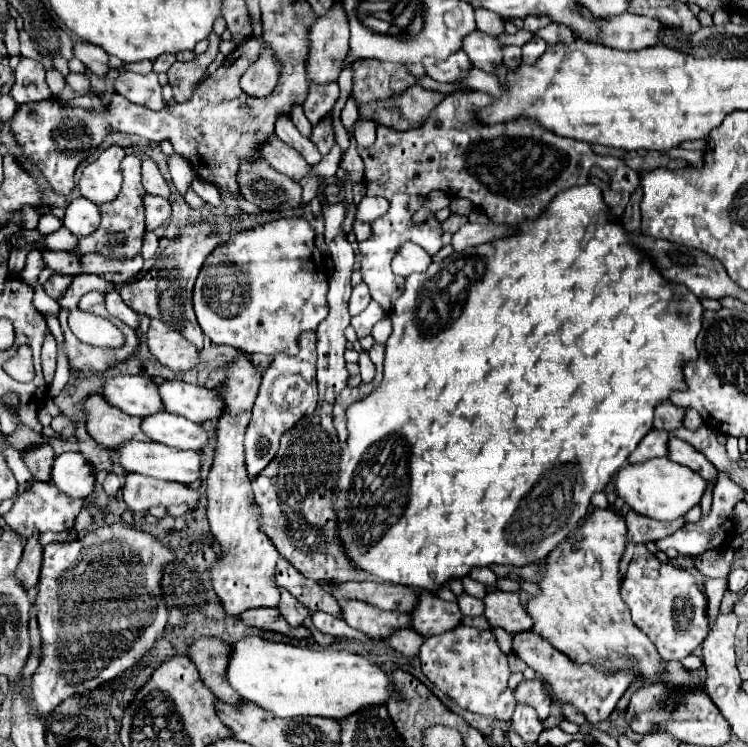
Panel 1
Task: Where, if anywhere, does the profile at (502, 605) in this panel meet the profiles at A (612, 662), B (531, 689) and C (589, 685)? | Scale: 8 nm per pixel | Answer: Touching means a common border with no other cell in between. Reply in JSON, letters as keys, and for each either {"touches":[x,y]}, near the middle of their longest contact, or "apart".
{"A":{"touches":[530,617]},"B":"apart","C":{"touches":[521,631]}}

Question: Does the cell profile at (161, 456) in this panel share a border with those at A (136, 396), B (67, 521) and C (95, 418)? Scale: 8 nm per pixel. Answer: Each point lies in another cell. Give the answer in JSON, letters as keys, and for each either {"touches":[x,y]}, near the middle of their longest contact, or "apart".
{"A":"apart","B":"apart","C":{"touches":[131,440]}}

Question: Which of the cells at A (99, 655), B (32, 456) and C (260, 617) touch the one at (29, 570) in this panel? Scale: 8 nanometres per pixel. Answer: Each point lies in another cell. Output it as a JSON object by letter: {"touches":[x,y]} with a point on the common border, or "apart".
{"A":{"touches":[40,568]},"B":"apart","C":"apart"}

